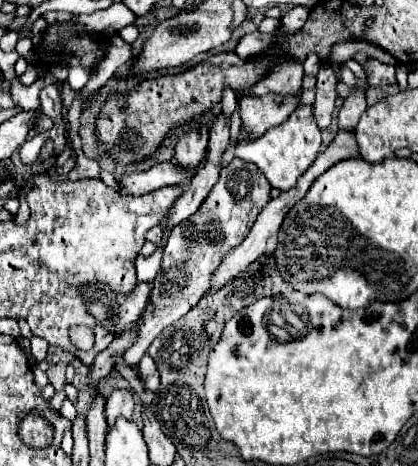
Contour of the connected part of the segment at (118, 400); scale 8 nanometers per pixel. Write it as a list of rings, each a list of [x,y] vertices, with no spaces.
[[[113,390],[109,396],[107,396],[107,402],[105,402],[105,418],[107,418],[107,430],[115,424],[115,420],[119,416],[131,420],[131,414],[133,414],[133,394],[129,390]]]

